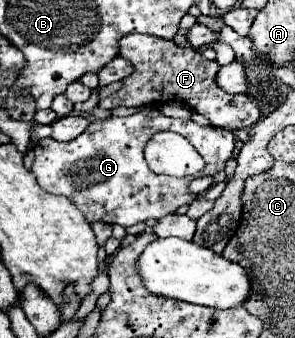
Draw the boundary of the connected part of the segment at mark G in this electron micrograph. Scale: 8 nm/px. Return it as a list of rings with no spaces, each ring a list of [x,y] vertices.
[[[146,109],[146,111],[140,111],[140,113],[130,115],[130,117],[110,117],[110,119],[104,119],[104,121],[92,121],[88,131],[82,133],[80,137],[76,137],[70,143],[60,143],[60,141],[50,139],[50,137],[40,139],[36,143],[36,147],[34,147],[36,159],[34,159],[32,171],[38,177],[40,187],[44,187],[48,193],[64,195],[70,201],[74,201],[82,209],[82,213],[86,215],[88,223],[102,221],[102,223],[110,223],[110,225],[118,223],[122,227],[130,227],[130,225],[136,225],[136,223],[142,223],[142,221],[148,221],[148,219],[162,219],[164,215],[176,213],[178,207],[190,203],[196,197],[194,193],[188,191],[188,185],[190,185],[190,181],[194,177],[176,179],[176,177],[156,175],[156,173],[152,173],[148,169],[148,165],[144,161],[142,151],[144,151],[146,141],[152,139],[152,135],[156,135],[158,131],[164,131],[164,129],[174,129],[176,133],[184,135],[200,155],[204,157],[206,167],[202,169],[200,175],[222,171],[226,167],[226,161],[232,157],[232,149],[234,149],[232,131],[224,131],[224,129],[218,129],[218,127],[212,127],[212,125],[200,127],[190,119],[172,119],[172,117],[162,115],[156,109]]]

